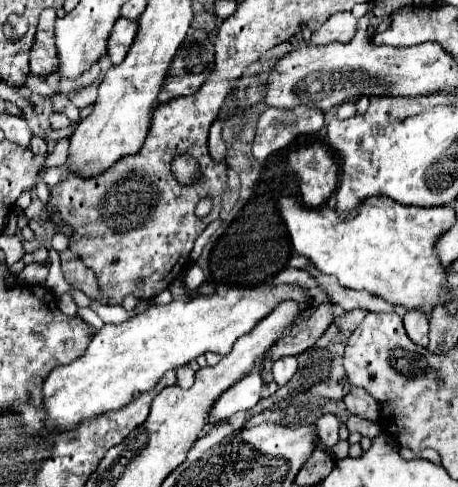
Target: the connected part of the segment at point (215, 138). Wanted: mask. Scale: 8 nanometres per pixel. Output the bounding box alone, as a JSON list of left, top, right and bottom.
[209,120,225,162]

